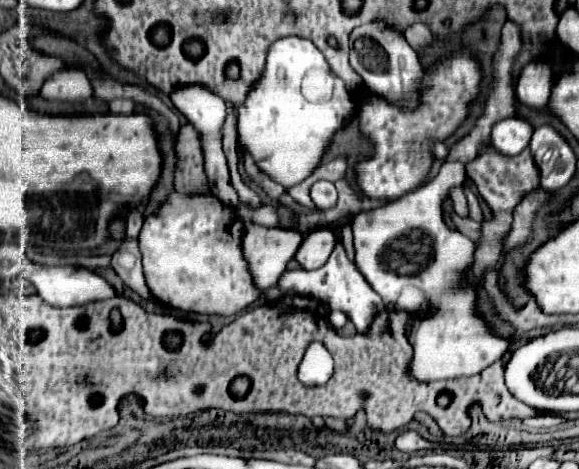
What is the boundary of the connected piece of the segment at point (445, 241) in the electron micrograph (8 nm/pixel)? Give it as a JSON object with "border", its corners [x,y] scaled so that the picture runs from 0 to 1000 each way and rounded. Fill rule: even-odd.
{"border":[[[770,343],[758,371],[731,401],[606,465],[613,563],[661,644],[686,644],[686,627],[699,606],[717,606],[751,644],[748,678],[713,678],[703,712],[717,746],[703,776],[703,797],[720,814],[827,797],[869,763],[883,733],[879,721],[858,716],[827,665],[824,610],[820,597],[810,593],[810,580],[817,580],[820,518],[793,490],[772,482],[765,465],[765,431],[775,422],[779,401],[796,397],[805,382],[803,350]]]}

